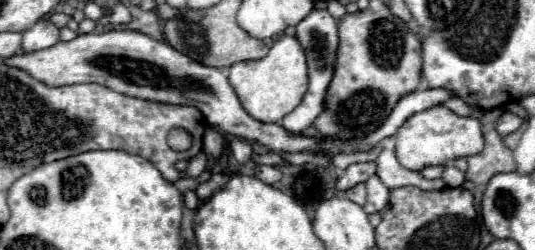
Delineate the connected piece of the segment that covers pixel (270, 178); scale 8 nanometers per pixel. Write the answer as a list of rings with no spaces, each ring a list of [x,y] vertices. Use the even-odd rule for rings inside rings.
[[[256,166],[256,176],[266,184],[276,184],[282,178],[282,172],[276,166]]]

